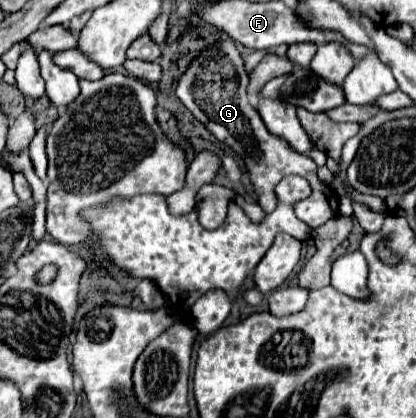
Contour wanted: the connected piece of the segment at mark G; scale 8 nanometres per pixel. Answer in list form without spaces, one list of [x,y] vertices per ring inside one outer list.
[[[223,38],[219,46],[209,48],[201,56],[197,56],[189,66],[189,70],[179,78],[177,98],[221,144],[227,144],[241,160],[245,160],[245,168],[249,172],[253,192],[257,196],[259,206],[265,212],[271,212],[275,208],[275,186],[285,176],[297,174],[307,178],[307,182],[313,188],[313,194],[305,202],[299,202],[299,220],[303,220],[309,228],[319,228],[325,222],[329,222],[333,216],[337,216],[337,206],[339,206],[337,192],[317,178],[317,166],[309,156],[289,150],[289,146],[285,146],[281,138],[273,138],[273,134],[265,130],[261,116],[257,114],[257,110],[253,110],[247,98],[247,90],[245,90],[249,82],[247,78],[249,76],[243,68],[243,60],[239,56],[237,44],[229,38]]]

